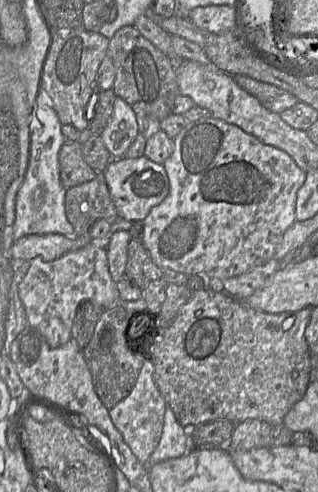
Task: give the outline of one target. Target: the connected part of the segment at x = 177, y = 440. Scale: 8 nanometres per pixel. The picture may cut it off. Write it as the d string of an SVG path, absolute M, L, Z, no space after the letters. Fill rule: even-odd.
M167 406L160 441L149 457L147 467L186 455L191 450L189 429L177 420L173 410Z

